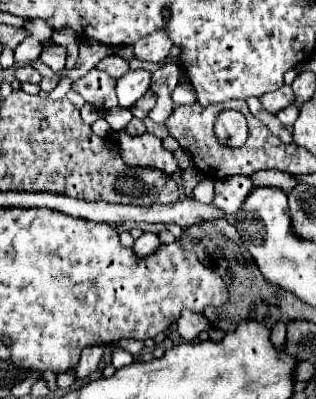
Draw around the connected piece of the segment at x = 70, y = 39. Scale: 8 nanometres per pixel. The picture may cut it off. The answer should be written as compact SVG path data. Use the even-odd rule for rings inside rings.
M69 28L55 30L55 33L53 33L53 41L57 45L65 45L69 49L69 59L67 59L65 69L71 69L75 65L79 53L80 40L77 39L77 35Z

